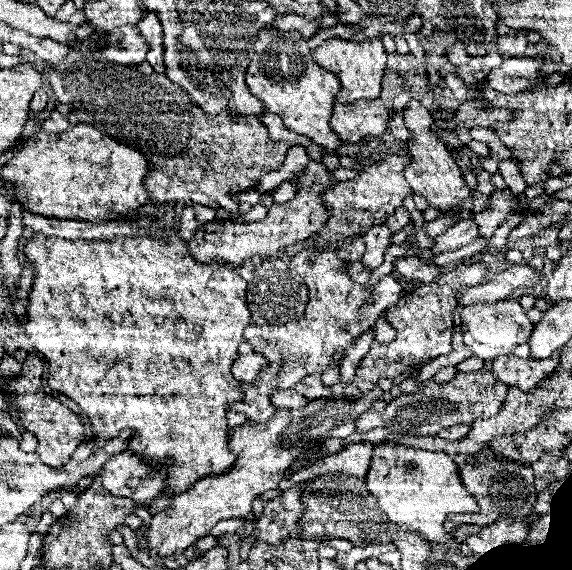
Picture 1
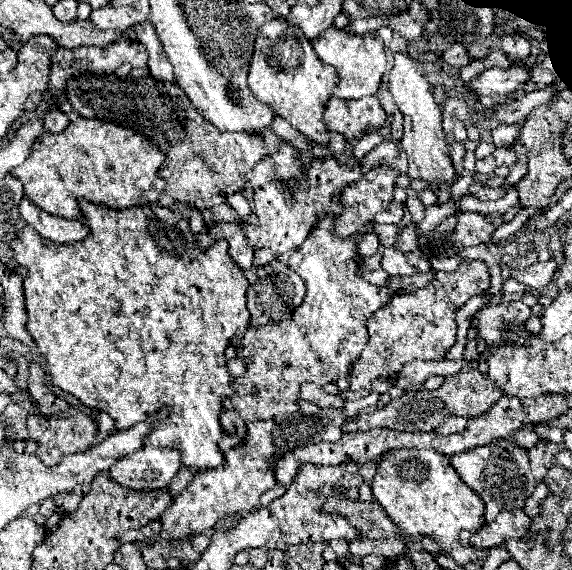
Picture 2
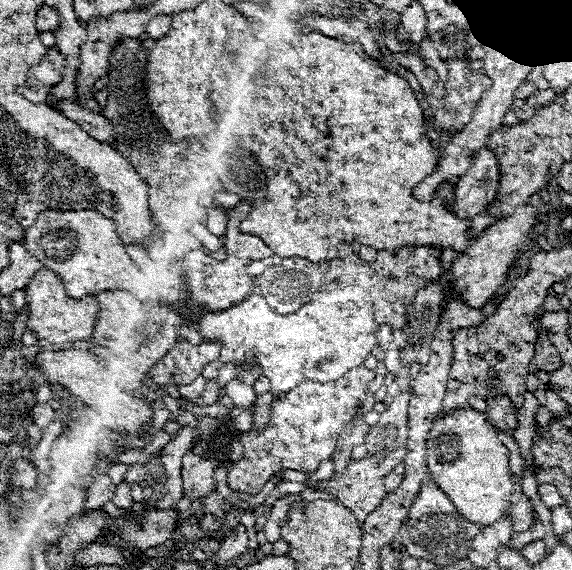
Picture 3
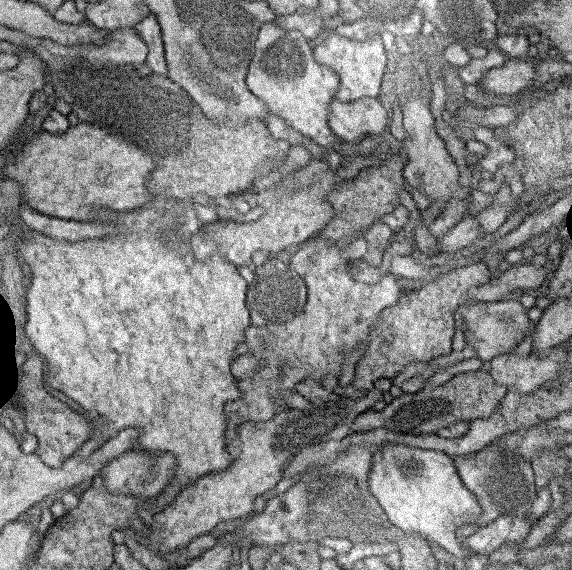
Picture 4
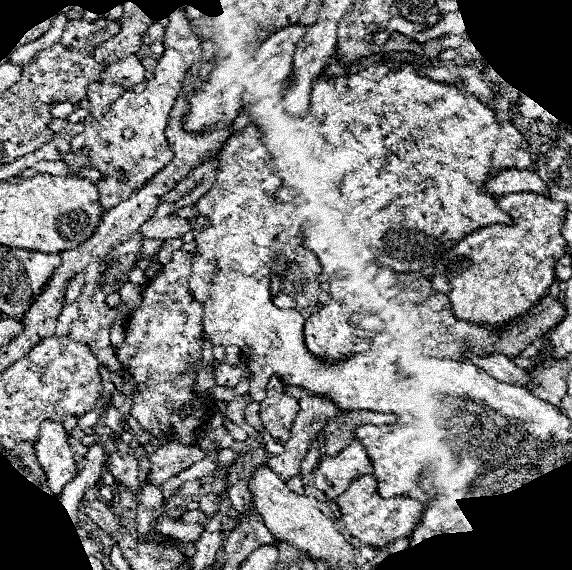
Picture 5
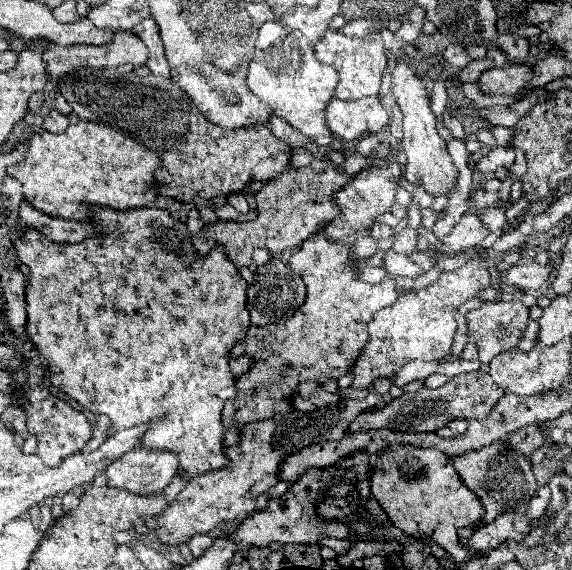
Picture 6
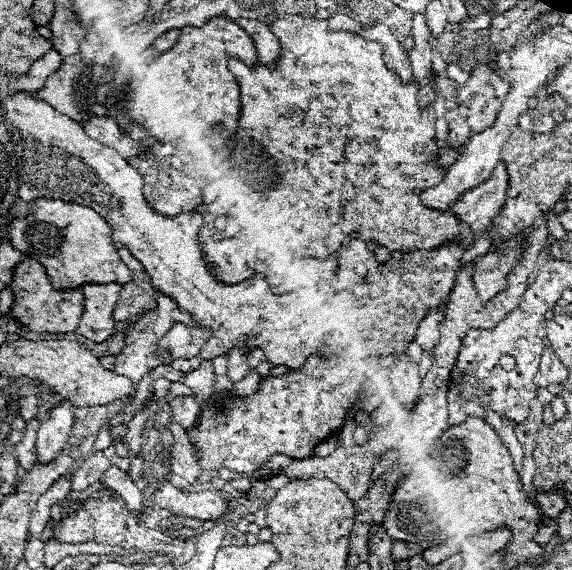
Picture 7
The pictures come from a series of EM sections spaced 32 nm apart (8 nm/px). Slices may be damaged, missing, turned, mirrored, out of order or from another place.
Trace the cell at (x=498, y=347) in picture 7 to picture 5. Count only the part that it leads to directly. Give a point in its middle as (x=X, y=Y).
(x=125, y=165)

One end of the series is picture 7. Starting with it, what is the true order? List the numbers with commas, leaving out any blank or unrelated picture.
7, 5, 3, 2, 6, 4, 1

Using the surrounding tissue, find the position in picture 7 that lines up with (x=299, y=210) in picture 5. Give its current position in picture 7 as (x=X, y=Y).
(x=360, y=251)

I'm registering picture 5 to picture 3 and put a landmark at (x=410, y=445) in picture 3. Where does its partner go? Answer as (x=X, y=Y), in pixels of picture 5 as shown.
(x=95, y=255)

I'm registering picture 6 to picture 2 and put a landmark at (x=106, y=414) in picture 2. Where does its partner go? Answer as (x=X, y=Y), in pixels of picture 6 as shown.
(x=106, y=414)

